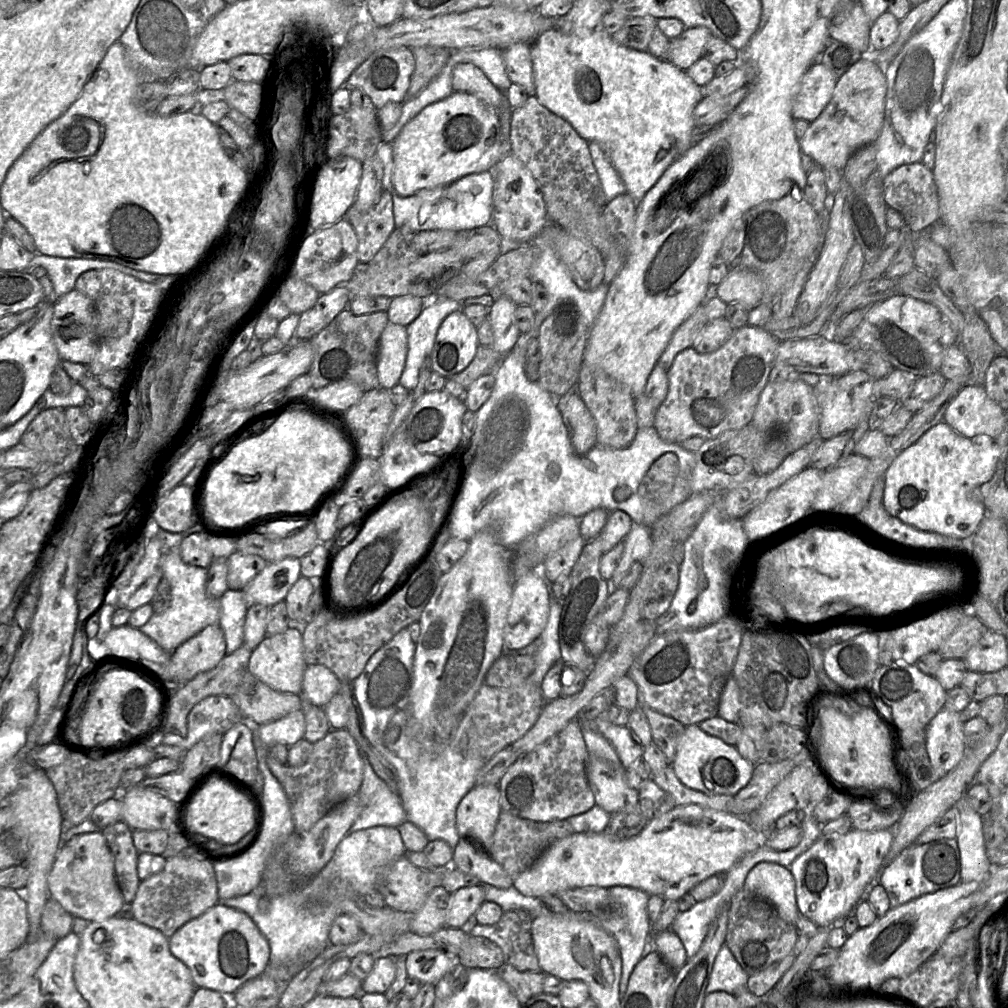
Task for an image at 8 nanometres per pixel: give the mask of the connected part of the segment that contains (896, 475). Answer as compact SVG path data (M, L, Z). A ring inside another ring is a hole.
M941 421L892 462L884 474L882 505L891 516L919 530L968 538L986 513L981 496L971 493L992 479L1000 454L996 443L981 446Z

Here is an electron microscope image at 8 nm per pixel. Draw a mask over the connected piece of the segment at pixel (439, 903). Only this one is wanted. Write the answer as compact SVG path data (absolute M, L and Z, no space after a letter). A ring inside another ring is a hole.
M442 886L434 888L420 910L412 915L410 931L419 935L429 935L446 927L450 895Z

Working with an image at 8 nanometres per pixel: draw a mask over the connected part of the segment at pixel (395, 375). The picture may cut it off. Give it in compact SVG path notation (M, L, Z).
M388 322L380 336L377 354L377 374L382 389L389 390L399 383L407 352L407 327Z

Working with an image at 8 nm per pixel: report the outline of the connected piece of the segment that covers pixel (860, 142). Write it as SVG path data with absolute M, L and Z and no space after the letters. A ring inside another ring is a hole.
M862 57L837 80L831 100L799 139L802 153L812 157L821 167L842 171L855 151L879 137L884 123L886 93L883 68L874 60Z

